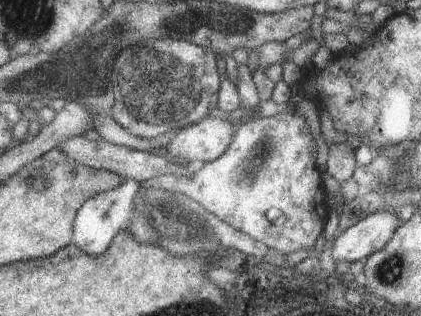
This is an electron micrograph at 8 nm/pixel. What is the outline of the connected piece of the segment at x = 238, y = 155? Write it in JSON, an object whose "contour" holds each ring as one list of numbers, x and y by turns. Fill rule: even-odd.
{"contour":[[312,59,305,63,298,83,290,86,289,99,293,105,287,112,271,117,251,117,259,105,259,94,249,67,237,63,237,68,235,87,240,95,240,108,245,111,245,119,249,117,249,121,235,123,235,135,229,149,215,161,204,163,199,171,189,177,165,174,142,182,142,188,155,187,165,192,185,193,231,227,282,255,311,250,317,237,324,233,329,205,323,175,317,164,315,138,303,113,294,104,303,99,314,101,313,95,309,95,303,85,307,77,314,74,316,67]]}

